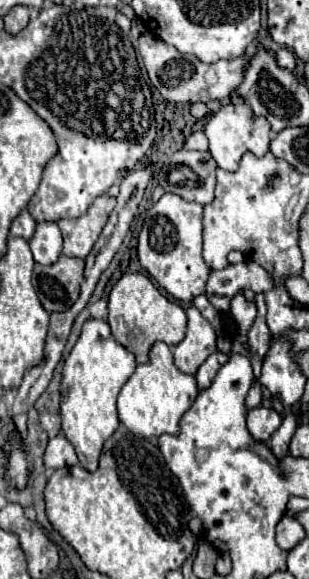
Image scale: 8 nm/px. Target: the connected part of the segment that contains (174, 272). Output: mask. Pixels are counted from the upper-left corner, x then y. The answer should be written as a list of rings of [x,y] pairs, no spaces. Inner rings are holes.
[[[163,194],[159,202],[153,204],[153,208],[147,210],[143,228],[139,232],[137,238],[137,256],[141,266],[149,272],[149,276],[167,290],[167,294],[171,294],[175,300],[179,302],[191,302],[195,296],[205,294],[205,284],[207,278],[211,274],[211,268],[205,264],[203,260],[203,206],[195,204],[195,202],[187,202],[177,194]]]

